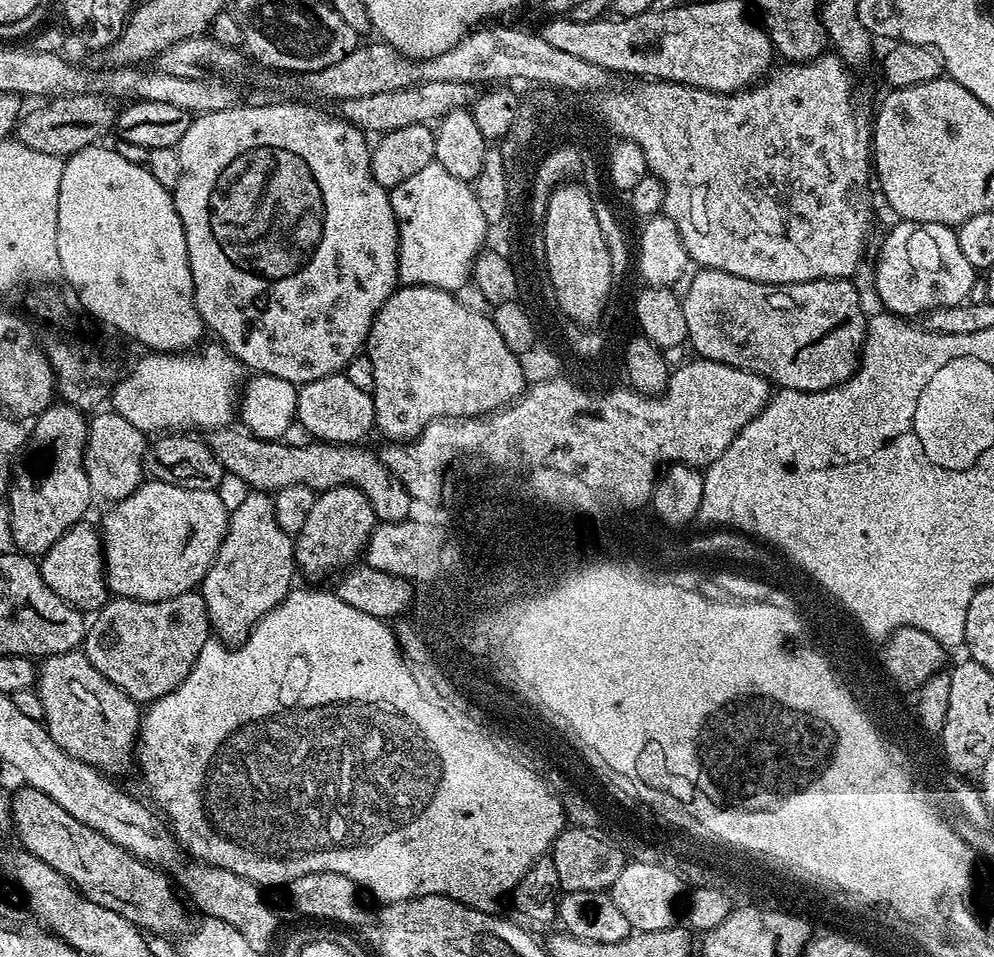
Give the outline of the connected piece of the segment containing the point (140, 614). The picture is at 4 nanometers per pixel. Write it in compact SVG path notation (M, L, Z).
M199 591L158 602L122 596L109 599L91 617L82 651L90 658L94 670L110 678L110 682L131 700L151 702L170 694L188 677L198 662L198 654L202 654L202 646L206 646L209 639L208 611Z

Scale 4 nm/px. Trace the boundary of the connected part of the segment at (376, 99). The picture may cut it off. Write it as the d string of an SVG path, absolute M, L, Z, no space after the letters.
M426 82L412 88L399 88L382 94L370 94L366 98L350 98L339 101L338 112L345 120L361 128L365 134L383 134L400 130L414 123L439 121L447 112L467 109L478 95L475 84L466 82Z

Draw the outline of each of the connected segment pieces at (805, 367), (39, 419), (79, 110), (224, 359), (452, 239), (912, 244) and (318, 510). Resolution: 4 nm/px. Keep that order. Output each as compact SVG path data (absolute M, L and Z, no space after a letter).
M700 268L688 288L692 300L683 301L686 314L687 343L702 360L722 362L738 370L750 370L763 376L777 389L821 392L836 388L850 379L860 366L864 337L868 334L866 311L860 305L860 292L851 279L811 280L793 284L767 284L738 278L722 270Z
M53 402L45 412L35 417L33 424L36 425L30 428L30 448L32 444L38 455L52 456L52 461L49 462L41 480L36 477L36 472L32 468L24 468L20 473L17 471L11 477L6 503L10 514L13 545L23 555L39 558L50 550L50 546L54 546L54 542L58 542L58 538L62 538L62 534L66 534L66 530L70 530L87 517L84 515L87 514L88 507L94 504L94 497L90 478L86 478L84 469L84 443L88 440L88 420L85 413L69 404Z
M58 96L41 104L44 104L41 108L33 112L25 111L21 115L14 136L32 150L42 150L42 154L67 158L78 150L99 145L103 141L100 139L117 127L118 104L115 99L107 96Z
M204 342L195 350L186 352L154 352L149 351L148 356L144 356L132 368L132 373L125 380L117 379L110 393L110 408L111 411L122 414L122 418L126 418L126 422L134 422L134 426L138 426L138 430L142 430L145 434L180 434L185 430L196 430L192 428L204 428L203 430L211 430L214 428L226 428L233 423L234 417L238 412L238 405L242 395L242 385L246 380L246 369L223 344L219 342Z
M435 162L411 175L403 187L392 196L392 209L400 225L399 283L421 284L454 294L469 283L473 264L490 232L475 187L454 178L446 166Z
M900 220L880 244L876 292L884 303L881 305L895 315L920 318L925 312L963 304L977 278L978 269L970 266L966 254L962 254L962 246L958 246L956 228L938 222Z
M343 484L319 493L302 530L294 536L297 569L312 580L343 573L359 561L356 560L359 556L361 559L365 555L368 539L377 523L374 506L370 506L362 490Z

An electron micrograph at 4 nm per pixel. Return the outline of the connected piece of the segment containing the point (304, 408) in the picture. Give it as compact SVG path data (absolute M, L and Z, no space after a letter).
M346 374L318 378L309 384L299 385L296 394L296 420L298 424L301 424L312 435L309 437L313 441L323 442L325 444L359 445L363 441L360 439L368 431L373 431L376 423L376 411L374 410L372 393L366 390L358 390L358 386L354 386L354 382L350 382L350 378Z

